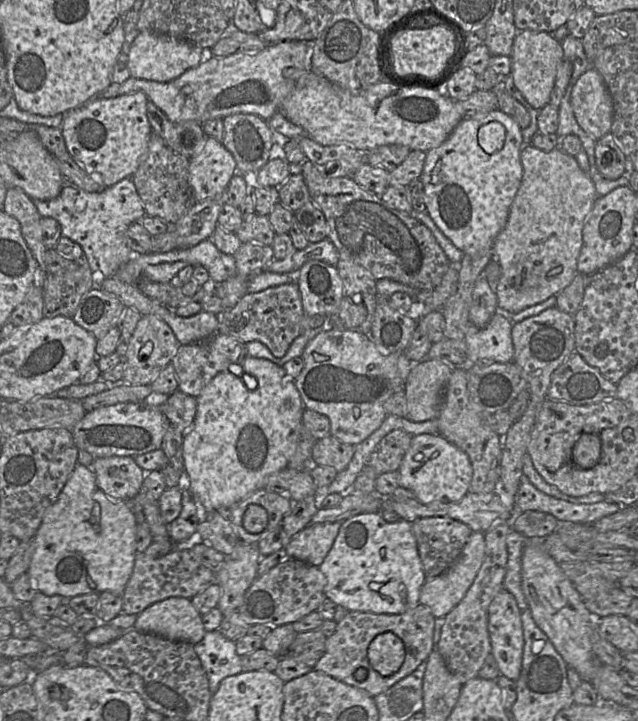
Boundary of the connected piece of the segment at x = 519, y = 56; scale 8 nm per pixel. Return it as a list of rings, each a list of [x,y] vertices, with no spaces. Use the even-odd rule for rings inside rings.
[[[532,30],[517,32],[511,53],[511,74],[515,86],[533,108],[540,111],[550,103],[557,68],[563,59],[561,42],[554,39],[548,32]]]

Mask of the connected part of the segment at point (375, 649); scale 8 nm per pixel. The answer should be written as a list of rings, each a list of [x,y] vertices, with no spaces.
[[[392,632],[378,634],[369,644],[367,657],[372,668],[381,676],[396,673],[405,660],[403,641]]]

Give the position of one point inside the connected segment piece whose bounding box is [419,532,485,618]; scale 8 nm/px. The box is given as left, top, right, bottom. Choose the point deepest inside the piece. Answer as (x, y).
(442, 593)

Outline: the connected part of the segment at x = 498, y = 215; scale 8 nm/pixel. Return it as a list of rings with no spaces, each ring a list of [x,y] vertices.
[[[496,109],[484,115],[463,117],[440,146],[427,151],[420,175],[427,213],[459,250],[493,248],[522,181],[522,149],[518,122]]]

